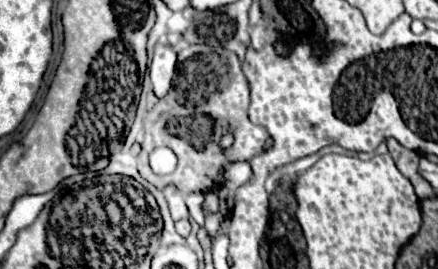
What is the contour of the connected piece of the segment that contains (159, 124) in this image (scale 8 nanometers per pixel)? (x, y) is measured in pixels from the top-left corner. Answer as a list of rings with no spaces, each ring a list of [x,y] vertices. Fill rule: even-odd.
[[[188,45],[186,49],[178,51],[178,75],[174,77],[174,85],[170,89],[170,93],[160,99],[160,103],[146,115],[146,139],[142,143],[142,153],[138,157],[138,173],[150,181],[152,185],[156,185],[158,189],[164,189],[166,185],[174,185],[176,189],[180,189],[182,193],[204,193],[204,191],[214,191],[218,189],[218,185],[224,185],[224,169],[236,161],[250,161],[254,155],[262,153],[264,151],[264,143],[268,139],[268,133],[266,129],[258,127],[258,125],[250,125],[248,121],[248,103],[250,103],[250,97],[248,97],[248,81],[240,69],[240,61],[236,57],[236,61],[232,59],[232,55],[228,57],[228,53],[224,53],[222,47],[214,49],[210,45]],[[208,115],[208,117],[214,117],[218,119],[214,123],[214,133],[204,139],[206,135],[202,135],[204,131],[200,129],[202,125],[198,125],[196,121],[202,117]],[[228,131],[234,133],[234,143],[224,151],[220,147],[220,137],[226,135]],[[156,147],[170,147],[176,157],[178,157],[178,167],[172,175],[166,175],[166,177],[158,177],[152,173],[150,165],[148,165],[148,155],[152,149]]]

